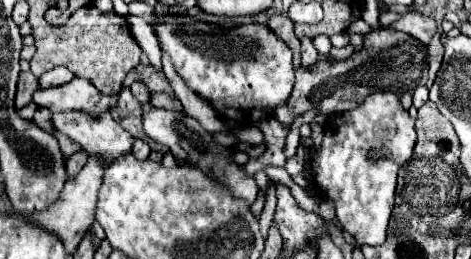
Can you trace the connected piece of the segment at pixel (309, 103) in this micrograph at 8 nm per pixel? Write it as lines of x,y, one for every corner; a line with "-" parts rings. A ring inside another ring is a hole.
382,28
376,32
368,32
364,38
364,48
346,60
338,62
328,54
318,54
318,60
316,64
312,64
312,68
300,66
296,70
296,86
292,90
292,96
286,102
286,106
282,106
282,110
274,112
274,118
290,130
292,124
304,112
312,110
316,104
330,118
336,116
340,110
354,108
354,104
360,104
366,94
372,94
376,90
396,94
412,92
416,86
426,84
426,78
428,78
426,46
408,34

